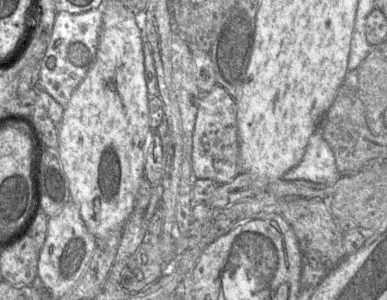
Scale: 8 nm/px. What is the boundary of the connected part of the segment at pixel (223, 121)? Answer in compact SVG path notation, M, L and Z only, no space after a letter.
M218 84L198 102L192 137L192 171L197 179L210 179L217 184L231 182L242 172L238 130L238 105Z

